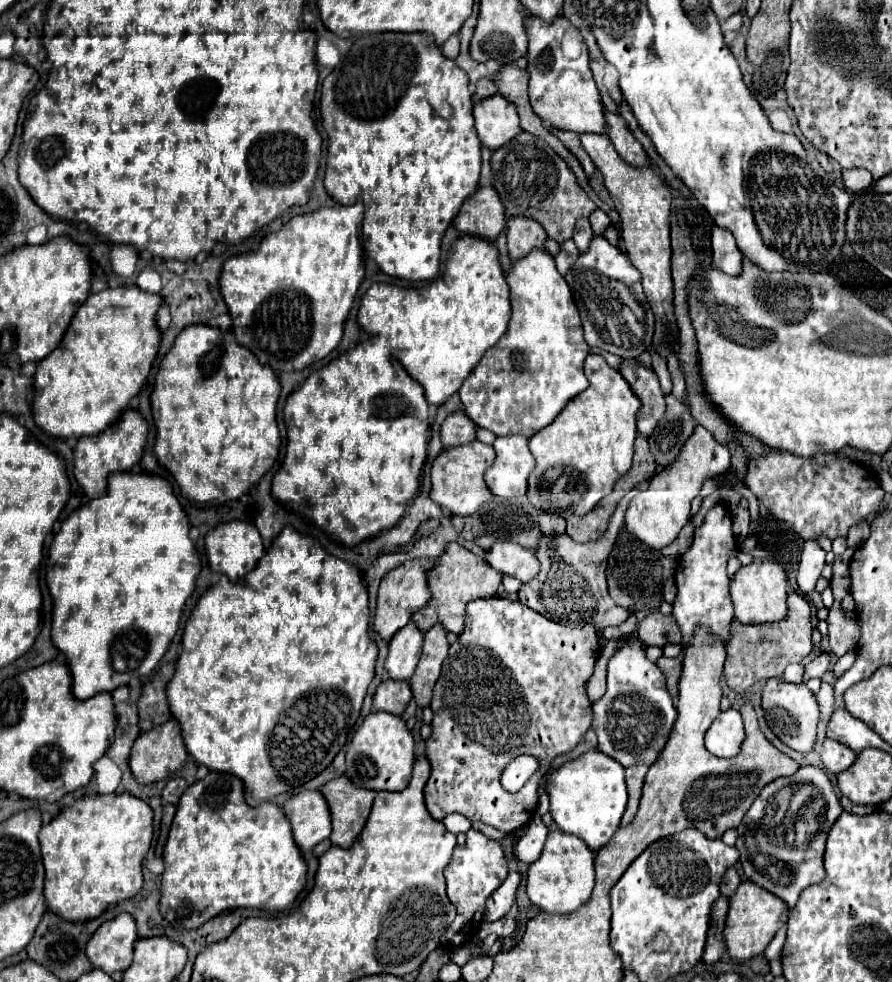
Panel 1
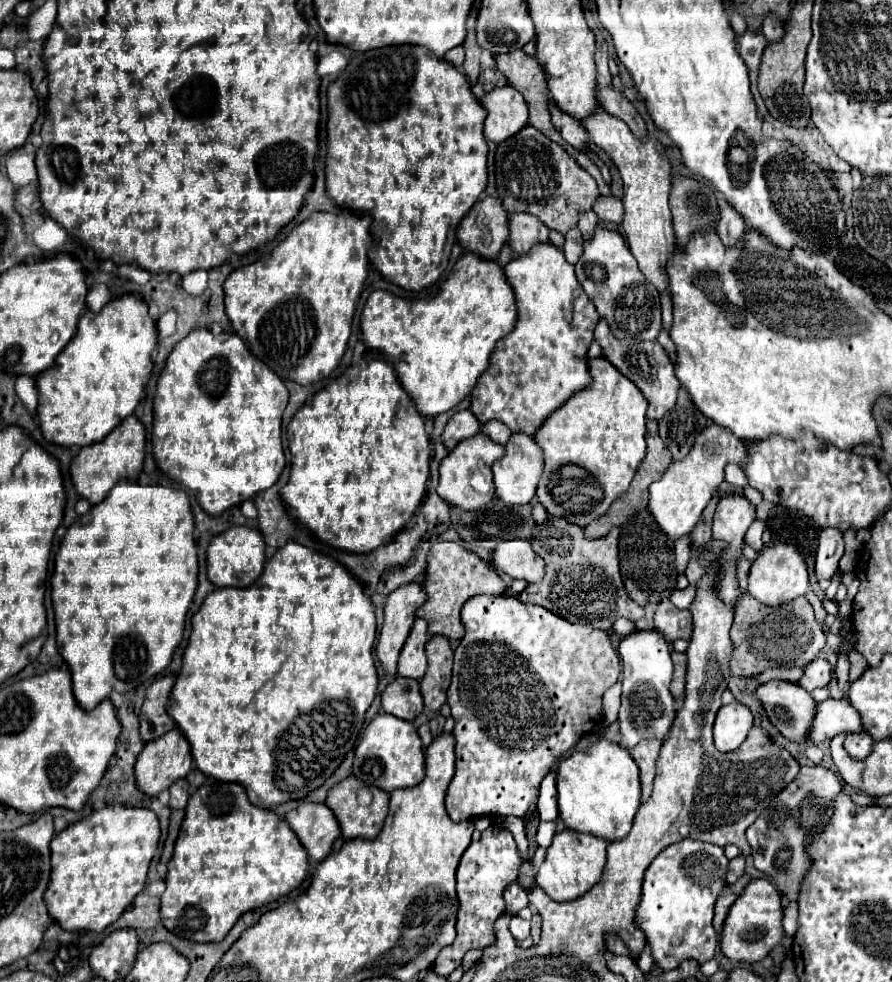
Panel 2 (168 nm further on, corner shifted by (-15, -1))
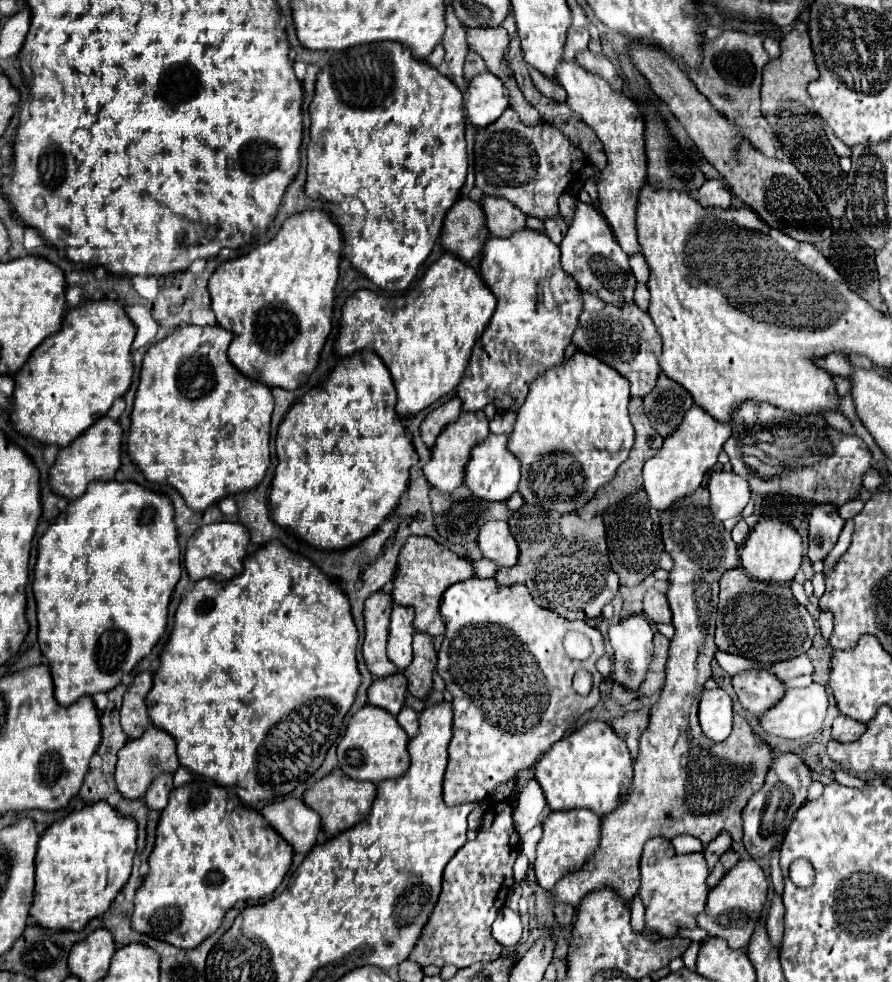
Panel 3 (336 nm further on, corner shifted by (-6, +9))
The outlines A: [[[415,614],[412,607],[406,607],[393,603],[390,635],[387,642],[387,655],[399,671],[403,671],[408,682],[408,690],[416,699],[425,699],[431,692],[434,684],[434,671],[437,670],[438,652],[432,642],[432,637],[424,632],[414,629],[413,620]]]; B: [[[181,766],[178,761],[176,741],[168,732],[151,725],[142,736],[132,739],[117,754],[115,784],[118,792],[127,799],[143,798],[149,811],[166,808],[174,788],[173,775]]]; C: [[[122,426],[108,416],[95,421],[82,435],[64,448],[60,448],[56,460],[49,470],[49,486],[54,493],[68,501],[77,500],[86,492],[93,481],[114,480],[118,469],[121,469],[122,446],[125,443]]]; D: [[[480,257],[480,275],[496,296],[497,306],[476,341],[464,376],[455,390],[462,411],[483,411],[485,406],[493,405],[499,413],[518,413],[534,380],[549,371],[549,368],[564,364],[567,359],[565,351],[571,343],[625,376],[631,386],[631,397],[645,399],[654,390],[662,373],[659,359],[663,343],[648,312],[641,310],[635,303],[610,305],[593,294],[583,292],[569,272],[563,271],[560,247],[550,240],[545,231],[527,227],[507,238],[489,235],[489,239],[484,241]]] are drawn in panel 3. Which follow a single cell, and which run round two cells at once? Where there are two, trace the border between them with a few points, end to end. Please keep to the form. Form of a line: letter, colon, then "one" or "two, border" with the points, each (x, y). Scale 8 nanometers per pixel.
A: two, border (417, 631), (412, 637), (412, 658), (409, 665), (402, 670)
B: two, border (171, 773), (163, 771), (149, 785), (143, 797)
C: one
D: two, border (583, 292), (583, 308), (571, 336), (572, 342)

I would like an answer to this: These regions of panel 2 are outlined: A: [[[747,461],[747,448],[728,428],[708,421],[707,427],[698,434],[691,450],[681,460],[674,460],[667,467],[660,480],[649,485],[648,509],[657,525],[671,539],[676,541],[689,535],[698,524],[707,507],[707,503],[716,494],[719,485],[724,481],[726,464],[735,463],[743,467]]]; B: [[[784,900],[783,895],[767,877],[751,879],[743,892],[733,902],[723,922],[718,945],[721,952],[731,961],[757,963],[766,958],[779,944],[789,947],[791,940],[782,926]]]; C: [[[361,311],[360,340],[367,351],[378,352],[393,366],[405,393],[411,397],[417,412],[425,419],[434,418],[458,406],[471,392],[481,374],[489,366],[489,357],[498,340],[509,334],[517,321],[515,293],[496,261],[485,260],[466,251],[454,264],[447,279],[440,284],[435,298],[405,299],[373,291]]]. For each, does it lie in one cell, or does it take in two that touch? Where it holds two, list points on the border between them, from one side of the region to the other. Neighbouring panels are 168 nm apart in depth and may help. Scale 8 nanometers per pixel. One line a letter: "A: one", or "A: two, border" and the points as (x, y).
A: one
B: one
C: one

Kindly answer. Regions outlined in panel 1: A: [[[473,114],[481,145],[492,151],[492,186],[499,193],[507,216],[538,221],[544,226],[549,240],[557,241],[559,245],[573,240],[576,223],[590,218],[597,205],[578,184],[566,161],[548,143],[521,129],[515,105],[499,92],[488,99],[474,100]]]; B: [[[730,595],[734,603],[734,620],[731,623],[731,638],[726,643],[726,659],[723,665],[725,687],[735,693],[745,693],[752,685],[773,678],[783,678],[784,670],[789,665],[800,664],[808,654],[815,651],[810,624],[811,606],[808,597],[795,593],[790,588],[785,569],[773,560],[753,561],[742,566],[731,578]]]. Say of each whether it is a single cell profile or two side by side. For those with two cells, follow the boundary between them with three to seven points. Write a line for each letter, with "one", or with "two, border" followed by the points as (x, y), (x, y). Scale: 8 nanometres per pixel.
A: two, border (522, 131), (507, 143), (492, 152)
B: two, border (790, 588), (786, 595), (786, 614), (779, 620), (755, 624), (741, 623), (734, 620)

